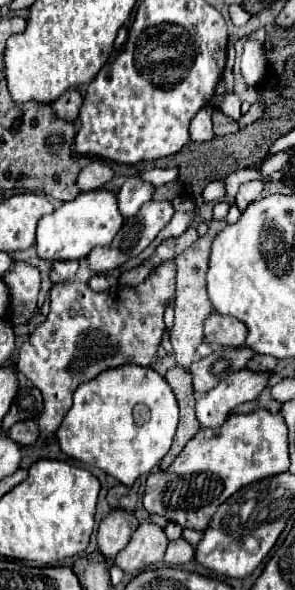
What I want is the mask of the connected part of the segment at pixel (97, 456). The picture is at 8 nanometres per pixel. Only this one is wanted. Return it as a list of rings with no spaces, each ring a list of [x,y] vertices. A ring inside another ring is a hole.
[[[126,364],[120,368],[112,368],[104,374],[98,374],[94,380],[84,382],[76,388],[74,404],[72,404],[70,412],[66,414],[66,418],[62,420],[60,428],[56,430],[56,438],[58,438],[60,450],[64,454],[68,454],[70,458],[98,466],[106,474],[120,480],[124,486],[132,486],[138,476],[150,474],[150,470],[160,464],[164,454],[170,450],[176,426],[178,426],[178,402],[170,390],[168,382],[152,368]]]

